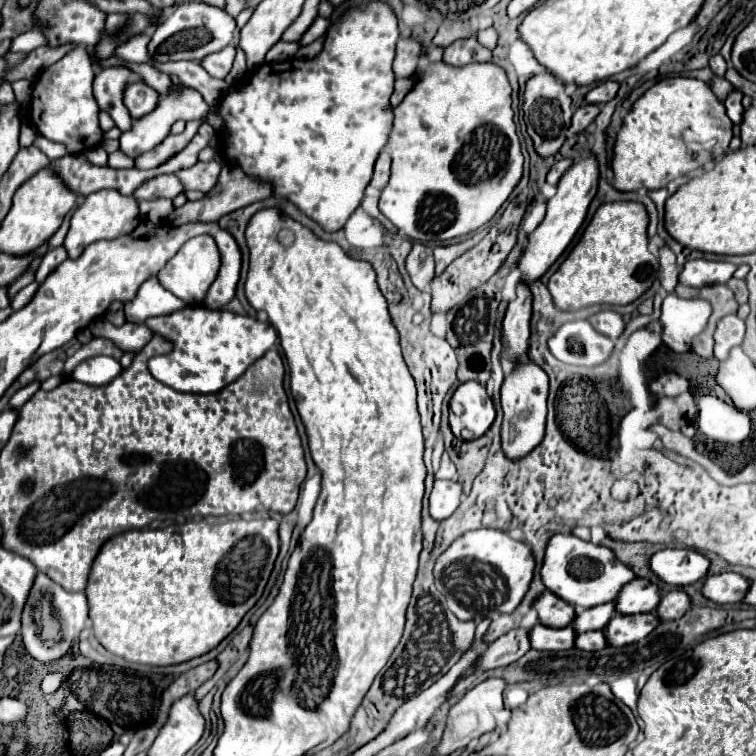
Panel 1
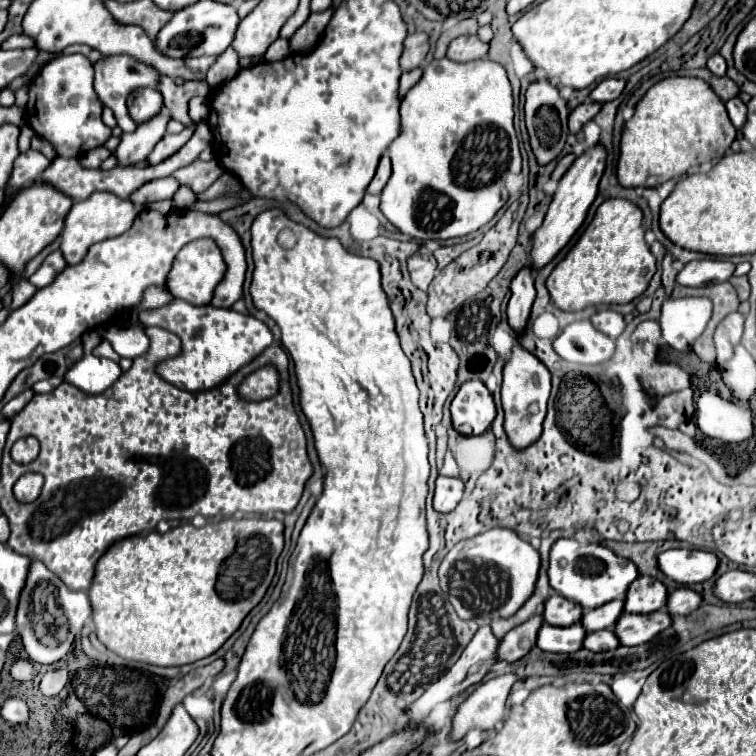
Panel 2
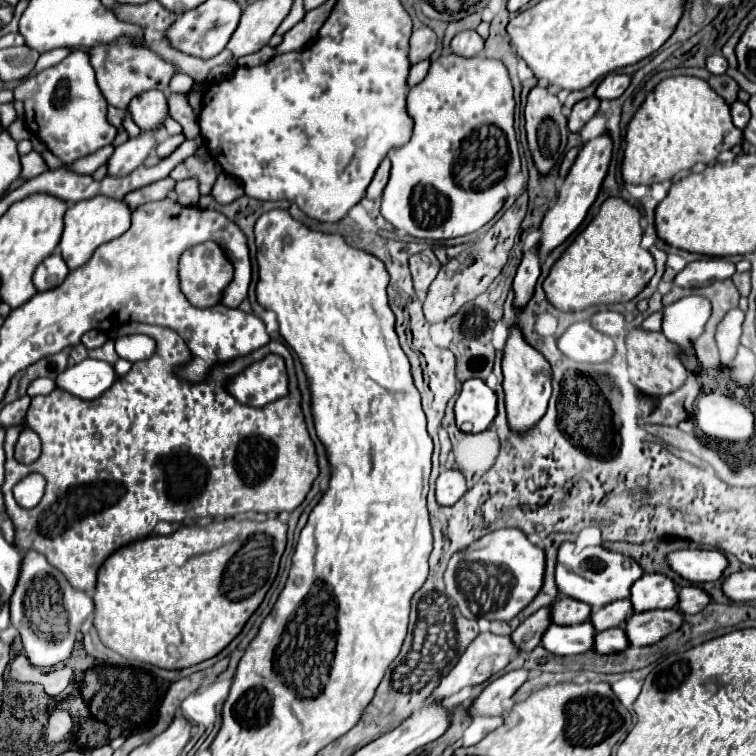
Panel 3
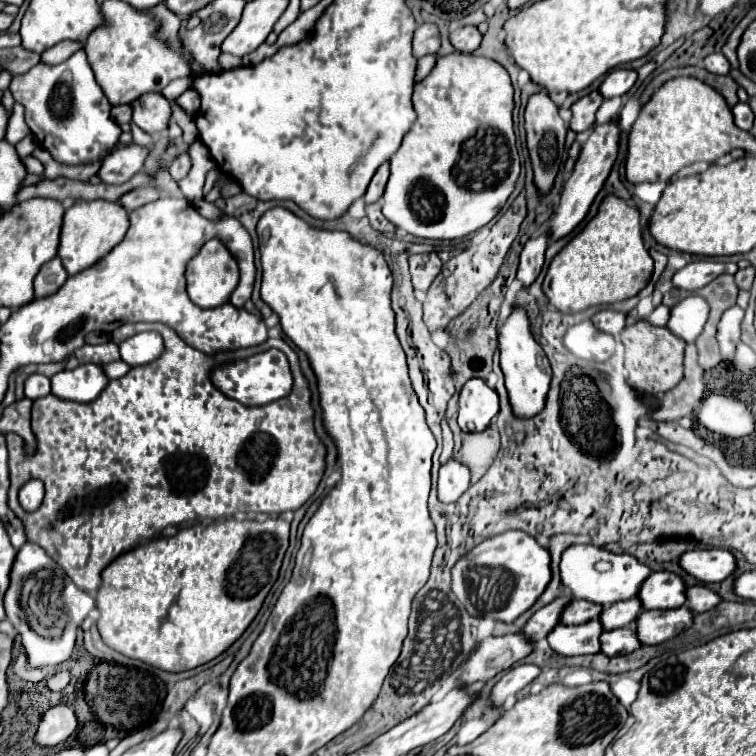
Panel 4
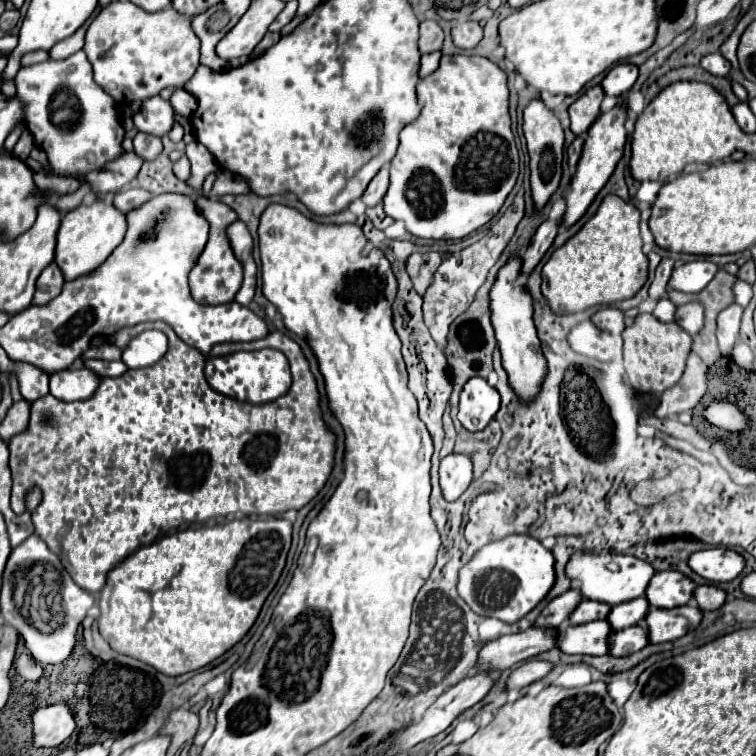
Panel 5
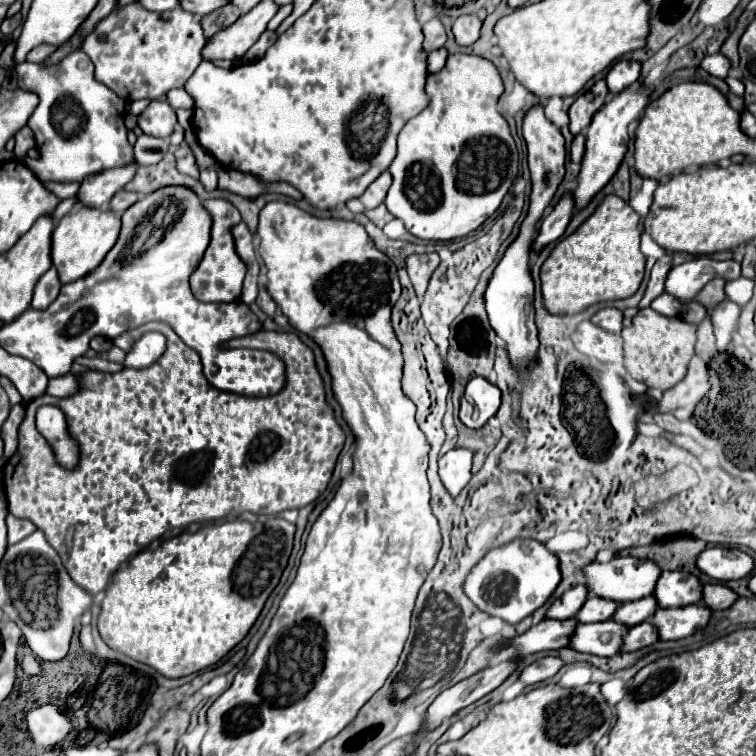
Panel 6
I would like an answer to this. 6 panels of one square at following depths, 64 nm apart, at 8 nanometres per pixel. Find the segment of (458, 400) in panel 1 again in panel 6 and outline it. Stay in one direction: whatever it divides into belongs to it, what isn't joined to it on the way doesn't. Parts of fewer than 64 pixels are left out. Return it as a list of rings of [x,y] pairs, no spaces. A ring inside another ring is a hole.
[[[476,376],[466,384],[466,392],[460,402],[460,420],[468,428],[482,428],[500,408],[502,394],[486,378]]]

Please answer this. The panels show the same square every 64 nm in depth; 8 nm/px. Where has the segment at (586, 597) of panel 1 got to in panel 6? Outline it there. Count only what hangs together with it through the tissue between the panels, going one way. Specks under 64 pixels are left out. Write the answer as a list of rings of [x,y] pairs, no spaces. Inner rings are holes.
[[[618,556],[606,564],[602,564],[602,562],[588,564],[584,568],[584,574],[586,574],[586,584],[588,584],[590,594],[600,596],[600,598],[610,598],[610,600],[624,604],[624,602],[640,600],[640,598],[654,594],[656,582],[658,582],[662,570],[652,560],[642,560],[642,558],[634,558],[634,556]]]

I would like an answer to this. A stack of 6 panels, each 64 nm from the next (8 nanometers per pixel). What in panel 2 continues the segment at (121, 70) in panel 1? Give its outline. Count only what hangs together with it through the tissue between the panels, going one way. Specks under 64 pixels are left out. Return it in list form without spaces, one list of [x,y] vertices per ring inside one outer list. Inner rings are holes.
[[[128,54],[104,56],[102,60],[98,60],[94,64],[94,72],[96,72],[94,88],[96,88],[96,94],[102,100],[102,104],[114,110],[114,116],[116,116],[118,126],[122,128],[122,132],[134,132],[138,126],[136,126],[136,122],[129,115],[126,105],[128,96],[134,90],[138,90],[138,88],[156,88],[158,82],[160,82],[160,78],[162,78],[162,74],[154,66],[150,66],[146,62],[140,62],[140,60],[136,60],[136,58],[128,56]]]

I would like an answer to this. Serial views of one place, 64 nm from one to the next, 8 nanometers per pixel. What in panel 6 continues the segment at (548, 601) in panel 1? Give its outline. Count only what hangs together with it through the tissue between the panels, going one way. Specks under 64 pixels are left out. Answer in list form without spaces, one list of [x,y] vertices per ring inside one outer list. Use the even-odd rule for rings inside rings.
[[[590,596],[586,600],[586,604],[582,606],[582,610],[576,614],[578,622],[604,622],[608,618],[614,616],[614,612],[618,610],[618,602],[612,602],[608,598],[594,598]]]

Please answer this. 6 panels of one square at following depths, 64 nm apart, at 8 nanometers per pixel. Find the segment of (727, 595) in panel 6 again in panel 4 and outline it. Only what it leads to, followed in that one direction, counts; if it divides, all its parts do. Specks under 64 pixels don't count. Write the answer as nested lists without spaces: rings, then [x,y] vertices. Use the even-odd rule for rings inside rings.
[[[690,586],[686,592],[686,598],[692,612],[708,612],[722,602],[722,598],[706,586]]]

